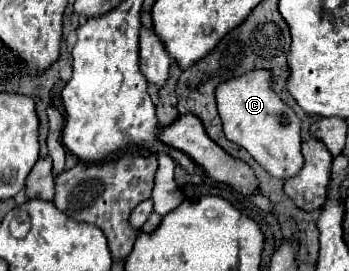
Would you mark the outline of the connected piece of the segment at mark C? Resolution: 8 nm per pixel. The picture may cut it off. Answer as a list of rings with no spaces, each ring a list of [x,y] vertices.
[[[251,70],[239,78],[229,78],[217,86],[215,94],[225,136],[245,148],[271,176],[287,180],[303,168],[301,120],[273,90],[273,74],[269,70]]]

